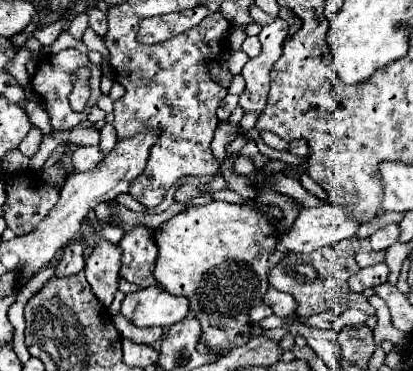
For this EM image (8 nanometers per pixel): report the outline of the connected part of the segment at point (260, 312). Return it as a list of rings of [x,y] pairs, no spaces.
[[[257,305],[257,307],[253,307],[253,309],[249,311],[249,319],[251,319],[253,323],[259,323],[261,319],[265,319],[265,317],[269,317],[269,315],[273,315],[273,311],[271,311],[269,305]]]

